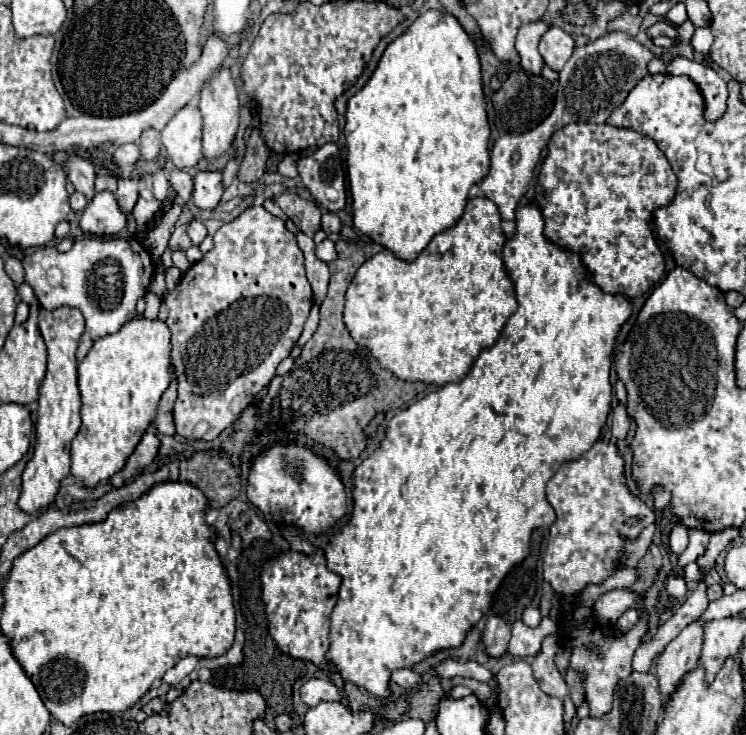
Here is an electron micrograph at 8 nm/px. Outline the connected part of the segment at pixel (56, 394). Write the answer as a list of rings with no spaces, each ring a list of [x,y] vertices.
[[[23,282],[17,288],[17,296],[23,302],[27,302],[29,306],[37,308],[39,330],[47,344],[47,372],[45,372],[45,378],[39,388],[39,410],[37,410],[37,424],[35,424],[37,442],[35,442],[33,458],[27,462],[27,466],[23,470],[23,492],[19,498],[19,508],[33,514],[33,512],[49,506],[51,500],[55,500],[55,492],[59,490],[61,478],[69,476],[69,466],[71,466],[69,448],[71,448],[71,440],[75,438],[75,434],[79,432],[79,426],[81,426],[81,414],[79,414],[81,396],[79,396],[79,388],[77,388],[75,350],[77,350],[79,336],[83,334],[85,320],[77,308],[61,306],[57,310],[45,310],[39,304],[39,300],[35,298],[35,292],[27,282]]]

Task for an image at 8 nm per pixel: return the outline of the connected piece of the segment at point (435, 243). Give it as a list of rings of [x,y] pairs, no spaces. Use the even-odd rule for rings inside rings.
[[[471,198],[461,220],[437,234],[415,260],[401,260],[391,250],[381,250],[365,260],[345,292],[343,322],[351,338],[365,346],[381,368],[401,380],[421,380],[437,386],[461,382],[477,356],[497,342],[505,322],[517,308],[515,290],[501,256],[505,236],[499,224],[499,210],[489,198]]]

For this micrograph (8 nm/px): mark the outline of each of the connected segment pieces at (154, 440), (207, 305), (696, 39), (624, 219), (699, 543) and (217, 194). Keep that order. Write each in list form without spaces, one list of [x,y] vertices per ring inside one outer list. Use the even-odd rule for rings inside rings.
[[[145,432],[141,442],[137,444],[135,452],[129,456],[125,468],[111,478],[111,484],[115,488],[119,488],[119,486],[131,482],[133,478],[137,478],[143,472],[143,468],[155,460],[157,450],[159,450],[159,438],[155,436],[155,432]]]
[[[263,206],[243,210],[233,222],[223,224],[213,238],[215,248],[195,262],[183,274],[177,288],[165,296],[169,308],[167,326],[171,330],[171,362],[179,380],[173,416],[177,434],[189,440],[215,440],[239,418],[243,408],[271,382],[277,364],[289,356],[313,306],[311,286],[305,278],[303,252],[297,246],[295,234]]]
[[[697,28],[695,36],[691,40],[691,46],[695,48],[695,52],[699,54],[709,54],[709,48],[713,44],[713,34],[709,28]]]
[[[569,124],[557,130],[547,144],[547,158],[537,176],[535,202],[545,220],[545,238],[563,250],[577,254],[591,282],[601,290],[631,300],[651,290],[665,272],[665,260],[651,234],[649,222],[653,210],[671,204],[675,190],[677,176],[651,138],[609,124]]]
[[[689,530],[689,546],[687,550],[679,556],[679,566],[687,566],[689,562],[693,562],[699,554],[705,552],[709,544],[709,534],[703,532],[703,530]]]
[[[199,172],[195,176],[195,206],[199,210],[213,210],[223,194],[221,172]]]

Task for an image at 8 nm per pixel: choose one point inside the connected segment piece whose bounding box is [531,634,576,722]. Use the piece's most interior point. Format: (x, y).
(549, 679)

